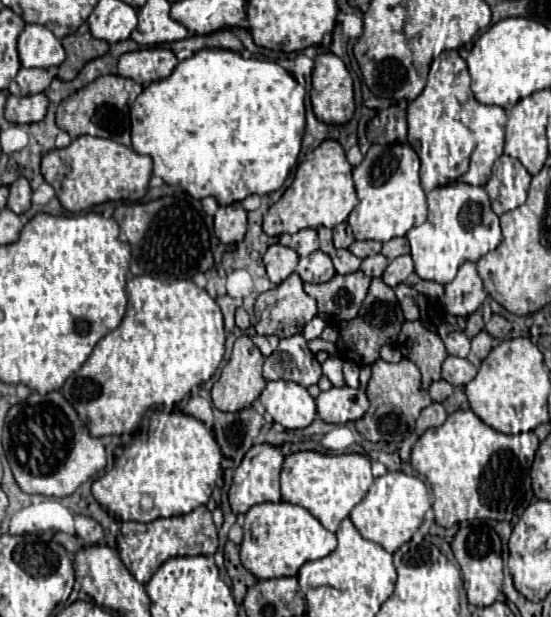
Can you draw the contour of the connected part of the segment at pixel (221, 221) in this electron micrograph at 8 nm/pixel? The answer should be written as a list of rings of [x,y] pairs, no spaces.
[[[238,202],[220,206],[214,216],[214,232],[222,244],[240,242],[246,234],[246,210]]]

